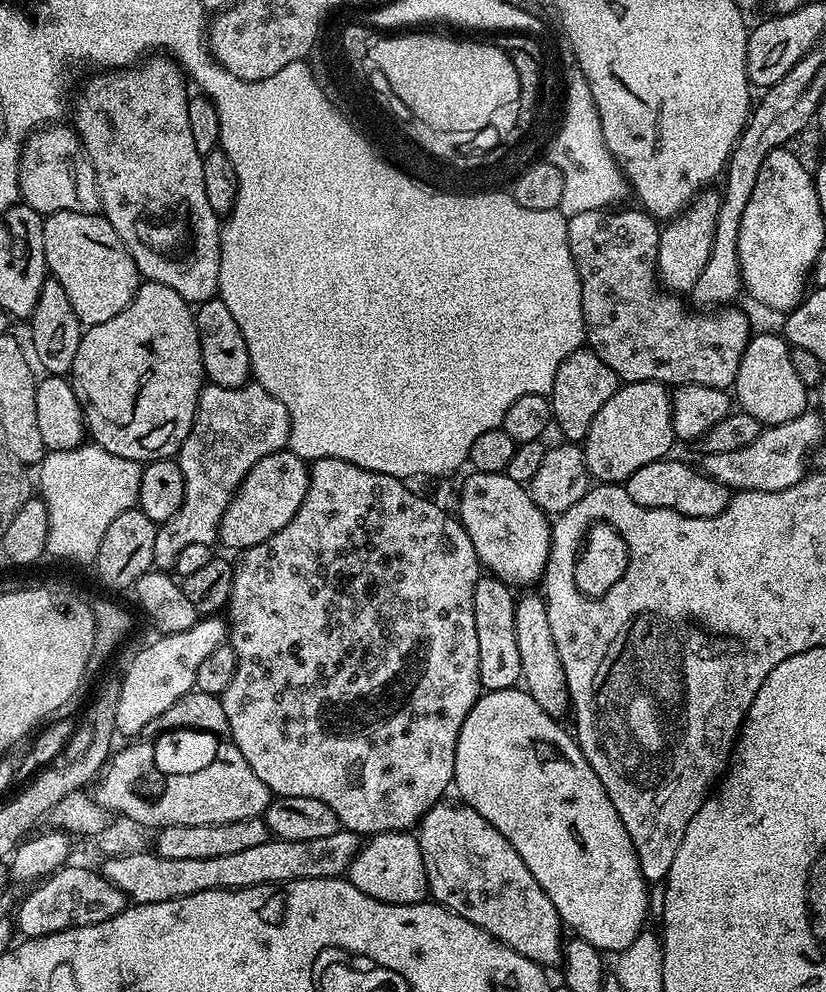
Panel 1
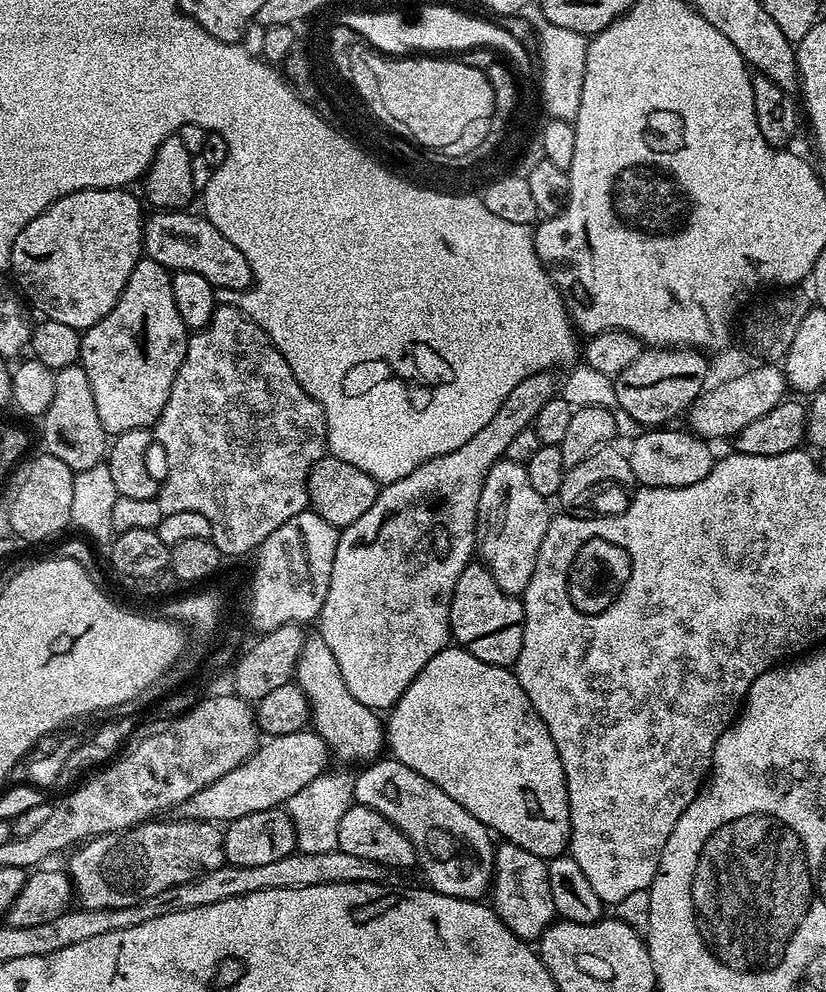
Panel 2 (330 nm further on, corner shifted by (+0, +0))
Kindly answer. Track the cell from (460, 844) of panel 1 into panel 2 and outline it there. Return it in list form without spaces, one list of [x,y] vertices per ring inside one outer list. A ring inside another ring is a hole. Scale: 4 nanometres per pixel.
[[[377,758],[355,773],[353,782],[355,803],[372,808],[378,814],[382,814],[390,822],[394,822],[394,826],[398,826],[398,830],[402,830],[402,834],[406,834],[406,838],[410,838],[416,851],[416,864],[424,871],[424,876],[428,879],[425,880],[427,887],[432,891],[441,892],[447,896],[457,896],[463,900],[480,900],[487,897],[496,870],[496,844],[493,833],[488,831],[485,824],[478,822],[478,818],[474,818],[474,814],[470,814],[470,810],[458,806],[458,802],[454,802],[454,798],[450,798],[450,794],[446,794],[446,790],[438,790],[438,786],[434,786],[434,782],[422,778],[422,774],[418,774],[418,770],[398,762],[394,758],[384,759]]]

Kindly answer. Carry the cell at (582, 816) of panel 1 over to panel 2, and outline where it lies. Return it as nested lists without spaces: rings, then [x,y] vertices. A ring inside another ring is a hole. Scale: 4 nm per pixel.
[[[446,647],[438,654],[434,654],[430,662],[426,662],[426,666],[416,675],[414,682],[410,682],[410,686],[404,691],[399,702],[392,705],[390,715],[392,717],[387,717],[386,720],[386,744],[390,752],[392,748],[391,755],[394,759],[418,770],[418,774],[434,782],[438,790],[446,790],[446,794],[450,794],[450,798],[454,798],[458,806],[470,810],[470,814],[474,814],[474,818],[478,818],[478,822],[485,824],[488,831],[499,837],[501,841],[522,846],[522,850],[530,850],[530,854],[538,854],[545,858],[559,856],[569,847],[572,827],[562,758],[558,754],[558,746],[554,746],[554,738],[550,738],[550,730],[546,730],[546,722],[542,722],[538,710],[534,710],[534,702],[526,698],[526,690],[522,690],[515,671],[482,662],[462,647]]]

